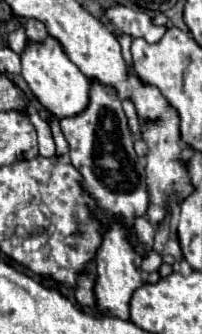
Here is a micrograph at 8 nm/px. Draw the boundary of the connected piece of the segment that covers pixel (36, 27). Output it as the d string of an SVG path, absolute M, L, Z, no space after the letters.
M28 19L26 21L26 39L28 41L44 41L48 37L46 33L46 27L38 21L38 19Z

